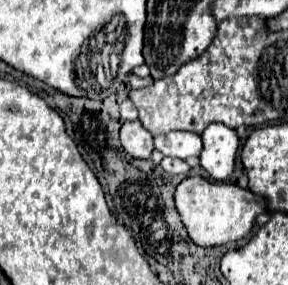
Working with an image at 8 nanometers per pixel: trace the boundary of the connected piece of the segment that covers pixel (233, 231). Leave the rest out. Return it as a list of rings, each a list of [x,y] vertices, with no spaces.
[[[189,176],[175,190],[175,208],[181,214],[189,238],[195,244],[207,248],[235,242],[247,236],[255,218],[267,210],[267,200],[233,182],[211,182],[203,176]]]

